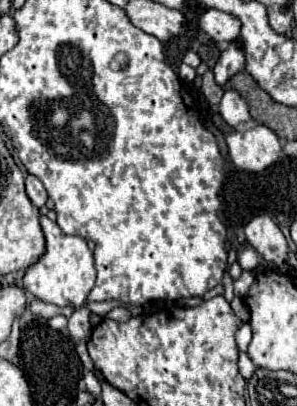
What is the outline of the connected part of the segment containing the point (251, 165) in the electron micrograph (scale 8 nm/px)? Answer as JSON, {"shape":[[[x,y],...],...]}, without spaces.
{"shape":[[[256,124],[246,132],[234,130],[226,134],[226,146],[232,164],[246,172],[266,170],[278,160],[280,154],[278,136],[262,124]]]}

